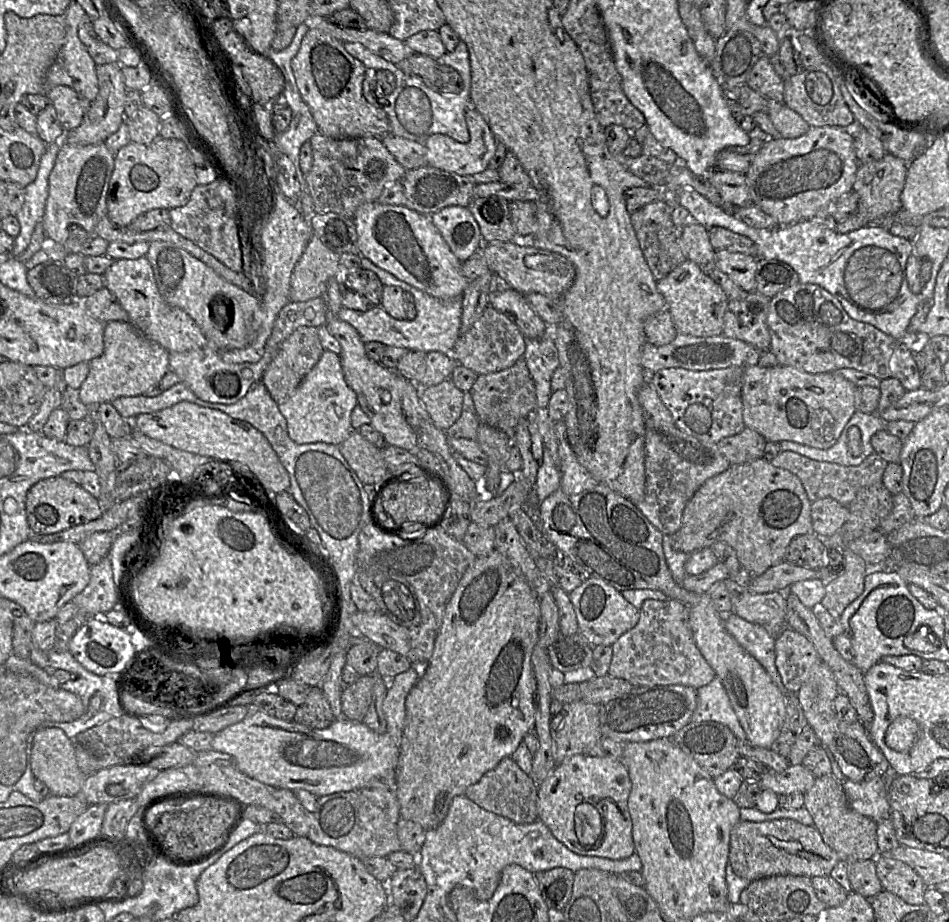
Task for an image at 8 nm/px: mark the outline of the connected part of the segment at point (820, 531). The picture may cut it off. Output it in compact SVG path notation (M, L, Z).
M830 497L811 502L812 534L817 535L821 539L837 532L847 517L847 506Z

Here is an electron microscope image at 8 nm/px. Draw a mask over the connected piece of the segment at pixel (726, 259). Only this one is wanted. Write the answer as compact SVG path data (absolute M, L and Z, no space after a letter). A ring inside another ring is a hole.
M718 250L715 252L715 264L744 291L755 290L758 268L757 257L740 252Z

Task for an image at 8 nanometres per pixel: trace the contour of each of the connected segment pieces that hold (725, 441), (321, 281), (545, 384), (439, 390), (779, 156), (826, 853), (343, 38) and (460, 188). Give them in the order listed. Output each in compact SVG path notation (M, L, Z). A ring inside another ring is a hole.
M745 427L738 434L722 438L717 446L731 464L762 458L767 440L757 431Z
M313 235L293 270L289 300L303 302L324 297L329 279L344 272L339 255Z
M551 331L539 339L527 339L522 359L527 364L535 384L538 408L547 408L553 393L552 376L560 366L558 350Z
M448 378L435 386L421 388L420 399L434 425L446 431L461 416L464 392Z
M810 126L809 130L805 134L797 138L783 138L779 135L776 137L770 137L753 157L749 168L745 172L745 176L752 203L758 206L765 213L772 216L776 221L777 226L788 226L801 221L812 220L816 217L825 217L826 208L829 203L852 191L858 166L859 163L854 151L853 137L847 132L846 127Z
M792 819L763 822L740 821L730 833L729 865L733 872L754 881L775 875L830 876L840 860L837 853L826 845L814 826L803 825Z
M310 16L304 23L309 29L321 30L342 43L360 43L372 53L395 65L415 53L404 41L398 40L388 33L379 33L372 29L359 30L340 27L329 17Z
M424 166L407 170L401 179L404 186L405 206L426 216L431 216L448 206L468 207L474 199L477 185L473 175L459 175L439 168Z

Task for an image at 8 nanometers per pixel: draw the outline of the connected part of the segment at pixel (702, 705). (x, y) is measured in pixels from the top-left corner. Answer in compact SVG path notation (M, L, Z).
M717 678L697 689L697 705L690 722L717 722L728 727L739 741L747 740L727 693Z

